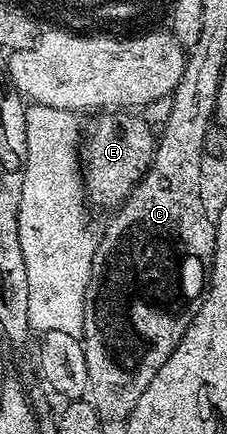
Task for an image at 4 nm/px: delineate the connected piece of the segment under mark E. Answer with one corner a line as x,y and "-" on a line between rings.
102,112
84,130
80,166
84,171
86,195
98,206
117,207
126,201
134,186
150,167
156,147
156,130
134,112

